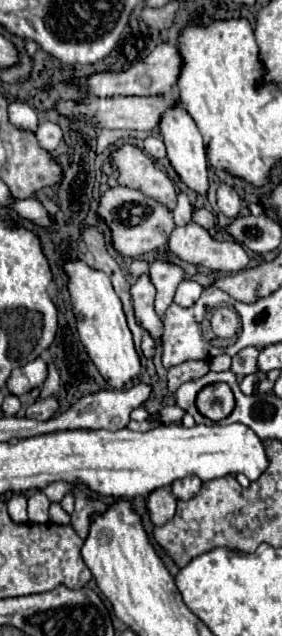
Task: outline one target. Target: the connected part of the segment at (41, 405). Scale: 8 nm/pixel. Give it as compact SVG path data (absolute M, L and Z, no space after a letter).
M44 398L44 400L36 400L28 410L26 410L26 416L30 418L36 418L36 420L48 420L56 414L60 402L58 398Z

